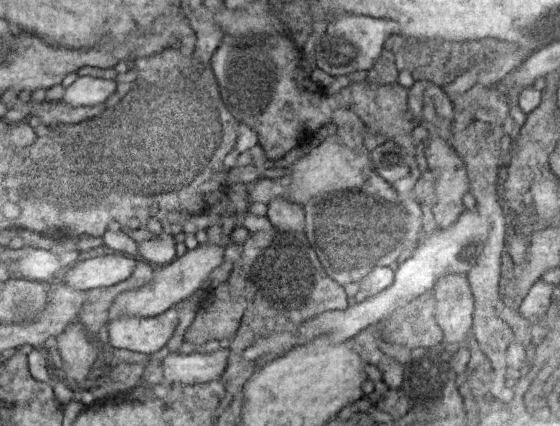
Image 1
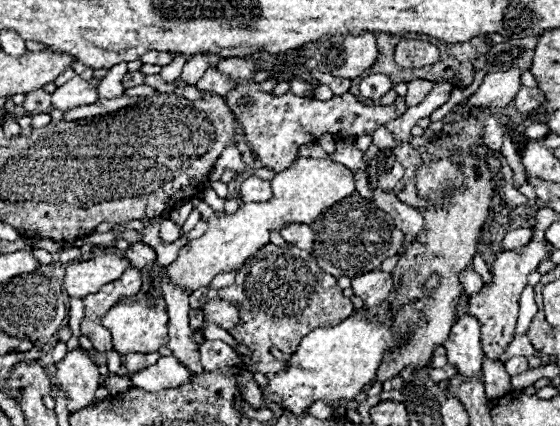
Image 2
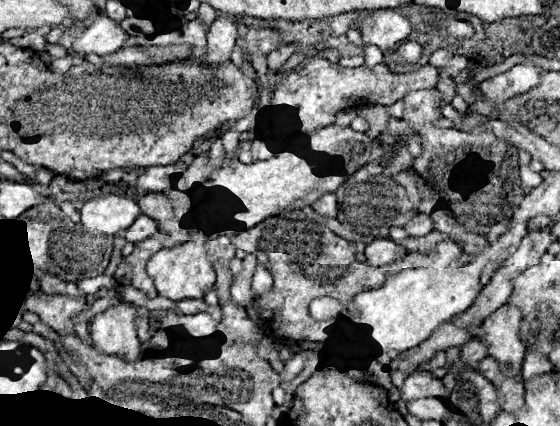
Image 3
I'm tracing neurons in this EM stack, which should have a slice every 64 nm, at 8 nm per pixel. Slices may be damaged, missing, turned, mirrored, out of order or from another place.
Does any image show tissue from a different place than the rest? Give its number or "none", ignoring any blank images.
none

